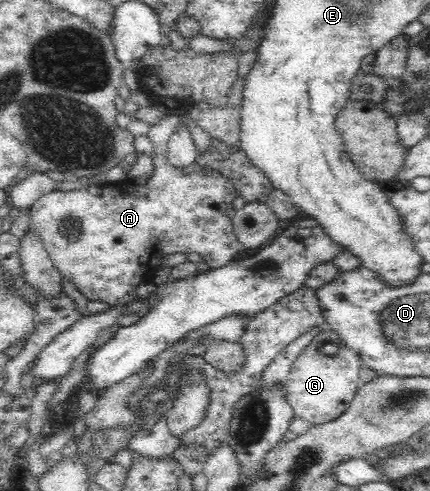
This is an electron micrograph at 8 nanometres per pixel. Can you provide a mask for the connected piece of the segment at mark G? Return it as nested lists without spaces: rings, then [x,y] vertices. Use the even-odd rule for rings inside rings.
[[[323,330],[301,350],[285,381],[289,405],[294,415],[312,426],[335,421],[351,405],[357,390],[365,383],[359,377],[362,361],[335,330]]]

